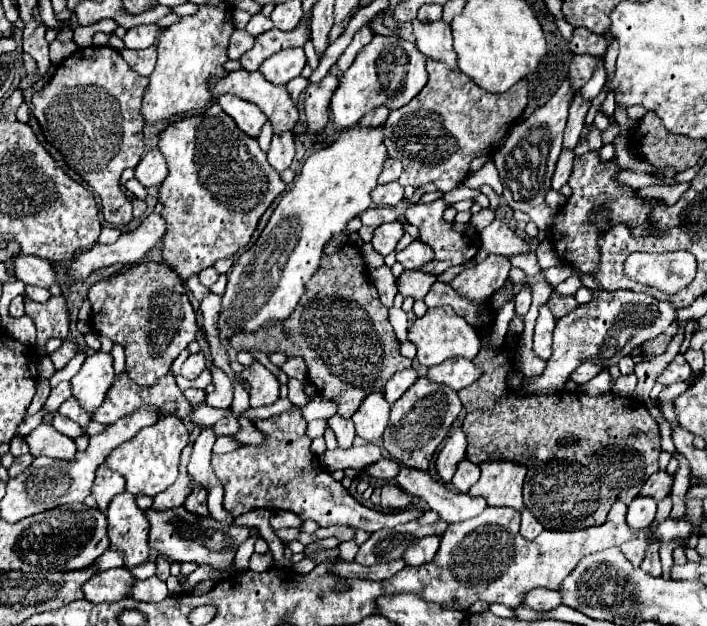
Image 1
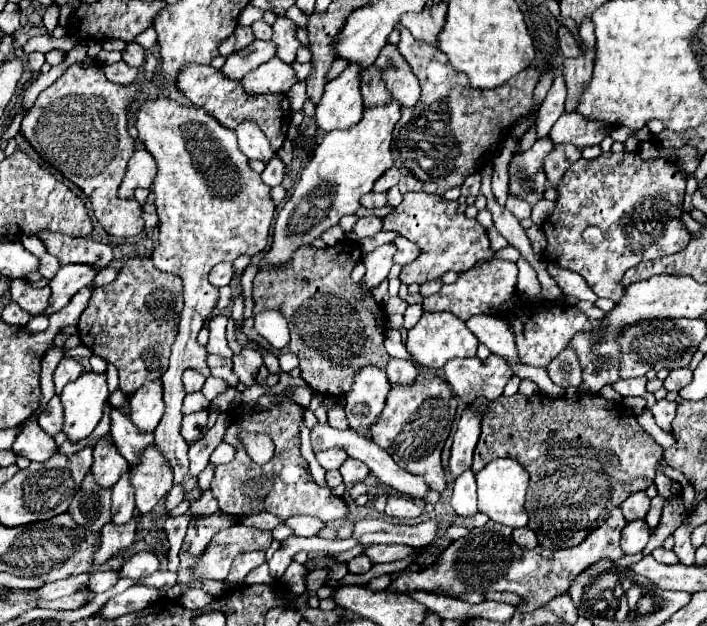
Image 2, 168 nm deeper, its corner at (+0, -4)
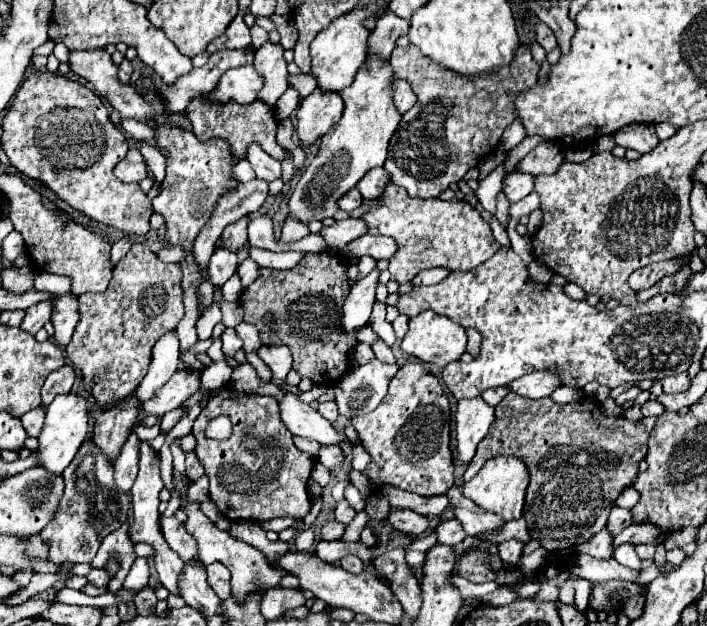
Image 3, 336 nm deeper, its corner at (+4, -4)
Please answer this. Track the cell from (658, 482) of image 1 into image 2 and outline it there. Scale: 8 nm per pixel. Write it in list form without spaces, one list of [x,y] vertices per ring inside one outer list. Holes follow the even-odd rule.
[[[636,492],[632,494],[632,498],[628,498],[622,506],[622,512],[624,512],[624,518],[626,520],[638,520],[638,518],[644,518],[646,512],[650,508],[650,498],[646,492]]]

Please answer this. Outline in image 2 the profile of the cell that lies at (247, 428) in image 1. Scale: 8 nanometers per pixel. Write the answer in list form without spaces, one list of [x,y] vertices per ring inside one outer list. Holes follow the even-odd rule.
[[[222,442],[222,444],[212,452],[210,462],[212,462],[214,466],[216,466],[216,464],[224,464],[224,462],[230,462],[230,460],[234,458],[234,454],[236,454],[236,448],[234,448],[232,444]]]

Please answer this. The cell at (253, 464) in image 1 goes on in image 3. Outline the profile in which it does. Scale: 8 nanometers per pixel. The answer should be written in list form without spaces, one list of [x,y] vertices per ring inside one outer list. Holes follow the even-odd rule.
[[[230,386],[212,390],[208,406],[194,422],[192,434],[198,440],[196,456],[210,482],[210,498],[224,518],[264,522],[282,516],[296,516],[302,520],[310,512],[306,482],[314,468],[314,460],[294,446],[292,434],[280,422],[276,398],[238,394]],[[220,414],[226,414],[232,420],[232,436],[228,440],[208,440],[204,428],[212,416]]]

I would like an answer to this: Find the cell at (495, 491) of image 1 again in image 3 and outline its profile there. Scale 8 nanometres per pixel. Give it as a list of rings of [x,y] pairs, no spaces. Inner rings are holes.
[[[500,456],[500,458],[490,458],[480,472],[462,486],[462,494],[470,498],[474,504],[478,504],[484,510],[492,510],[494,514],[500,514],[506,522],[516,520],[522,516],[522,506],[524,506],[524,496],[528,488],[528,468],[522,460],[514,456]]]

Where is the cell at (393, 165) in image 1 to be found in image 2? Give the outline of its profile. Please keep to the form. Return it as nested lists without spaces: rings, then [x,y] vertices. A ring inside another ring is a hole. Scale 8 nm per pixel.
[[[392,166],[390,170],[386,170],[386,172],[378,178],[378,182],[376,182],[376,186],[374,186],[374,192],[388,192],[392,186],[398,184],[398,180],[400,180],[400,170],[396,170],[396,166]]]

